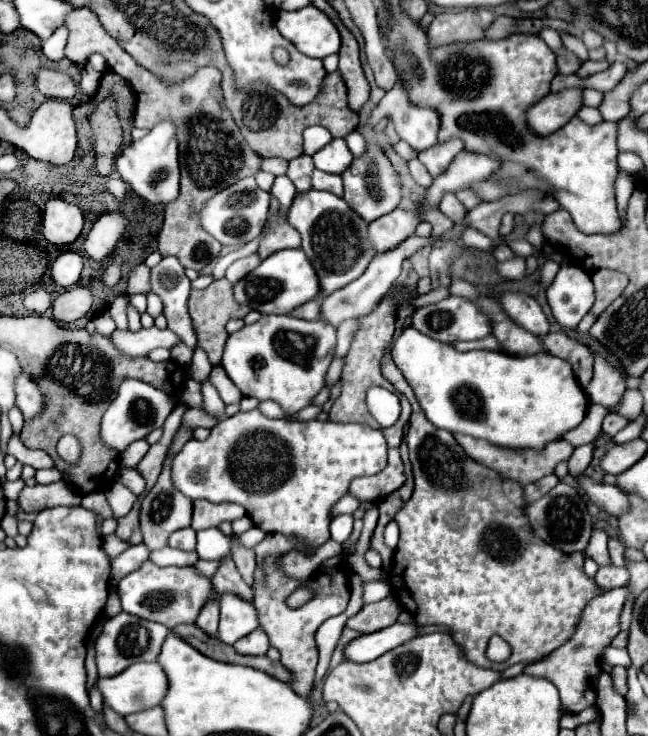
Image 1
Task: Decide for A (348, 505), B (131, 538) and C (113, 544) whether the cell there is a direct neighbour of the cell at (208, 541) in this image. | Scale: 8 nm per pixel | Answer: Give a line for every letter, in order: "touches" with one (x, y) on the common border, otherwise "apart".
A: apart
B: apart
C: apart

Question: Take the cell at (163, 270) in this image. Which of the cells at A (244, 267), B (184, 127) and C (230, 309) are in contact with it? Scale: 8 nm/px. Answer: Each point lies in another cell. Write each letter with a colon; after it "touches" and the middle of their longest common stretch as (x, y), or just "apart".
A: apart
B: touches (178, 260)
C: touches (191, 318)

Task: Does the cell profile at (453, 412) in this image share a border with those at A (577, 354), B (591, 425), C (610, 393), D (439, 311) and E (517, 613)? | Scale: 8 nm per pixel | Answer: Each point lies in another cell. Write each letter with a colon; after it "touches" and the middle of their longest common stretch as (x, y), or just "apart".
A: touches (571, 368)
B: touches (578, 424)
C: touches (586, 396)
D: touches (430, 336)
E: touches (414, 395)

